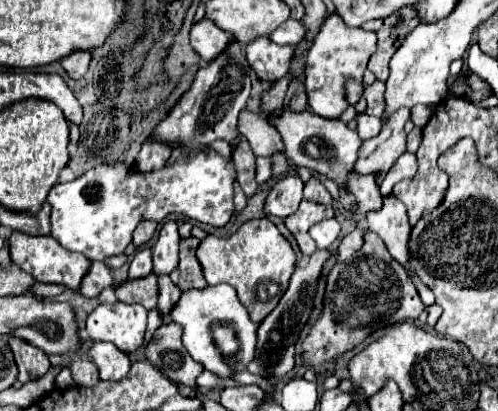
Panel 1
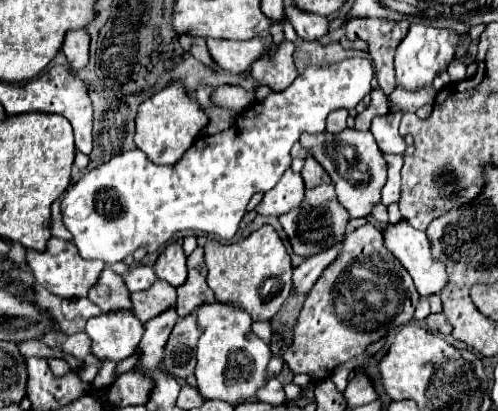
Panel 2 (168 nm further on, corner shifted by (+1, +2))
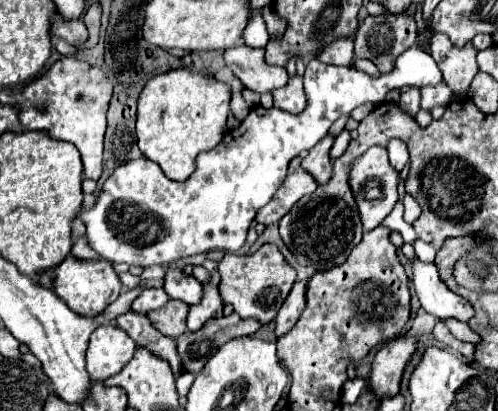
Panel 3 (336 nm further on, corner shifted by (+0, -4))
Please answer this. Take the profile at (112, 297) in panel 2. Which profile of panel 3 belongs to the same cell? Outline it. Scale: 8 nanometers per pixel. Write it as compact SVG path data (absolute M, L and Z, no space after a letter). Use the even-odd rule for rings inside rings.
M128 310L126 314L120 314L116 318L116 324L138 344L148 348L150 352L154 352L156 356L164 358L170 362L172 372L178 376L182 372L182 362L176 354L176 344L174 340L162 336L160 332L156 332L156 328L150 324L150 320L146 316L142 316L140 312Z

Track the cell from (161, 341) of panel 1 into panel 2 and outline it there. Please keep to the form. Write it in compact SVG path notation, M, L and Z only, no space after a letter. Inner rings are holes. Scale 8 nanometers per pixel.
M189 314L181 318L165 346L163 356L163 368L173 374L175 378L185 380L195 370L195 352L197 352L197 340L201 336L201 330L197 326L197 314Z

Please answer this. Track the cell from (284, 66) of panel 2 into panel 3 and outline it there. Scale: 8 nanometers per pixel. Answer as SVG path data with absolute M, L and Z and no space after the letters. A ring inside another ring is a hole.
M290 76L286 88L276 88L272 92L274 98L274 106L282 108L286 112L302 112L306 106L306 96L304 96L304 88L302 88L302 76Z

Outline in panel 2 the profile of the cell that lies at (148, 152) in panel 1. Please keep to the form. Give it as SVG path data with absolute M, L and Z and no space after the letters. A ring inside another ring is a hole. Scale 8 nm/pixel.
M173 80L137 108L135 122L137 122L137 132L135 132L137 148L143 150L151 162L173 166L183 158L185 150L189 150L195 144L201 130L209 124L209 116L205 114L199 102L189 98L187 88L181 82Z

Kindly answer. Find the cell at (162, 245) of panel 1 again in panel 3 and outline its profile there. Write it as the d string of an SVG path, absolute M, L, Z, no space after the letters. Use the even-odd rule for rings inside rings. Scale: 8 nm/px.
M180 268L166 270L164 290L168 292L170 298L182 300L186 304L196 304L196 302L200 302L200 296L202 296L202 284Z

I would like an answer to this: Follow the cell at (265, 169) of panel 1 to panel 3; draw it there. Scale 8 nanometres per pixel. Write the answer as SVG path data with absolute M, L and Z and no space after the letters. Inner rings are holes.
M416 46L402 52L396 60L394 72L384 76L370 76L362 70L350 68L350 66L332 66L324 64L320 60L310 60L304 70L304 92L306 92L306 108L300 114L282 112L280 108L264 108L256 106L250 110L246 120L236 128L230 130L222 144L212 148L210 152L202 152L196 160L194 174L184 182L174 182L164 176L160 166L148 158L130 160L122 166L118 166L108 180L104 182L104 188L100 196L96 198L96 204L92 208L82 208L78 212L78 218L86 224L86 238L90 248L108 262L124 262L130 266L152 266L152 264L170 264L182 256L192 256L208 250L226 250L226 252L238 252L248 234L248 226L254 220L256 212L270 202L276 188L282 186L288 164L292 158L296 158L302 150L310 150L314 144L318 144L326 134L328 128L340 118L348 116L354 108L366 104L366 102L382 102L386 92L392 88L402 86L434 86L442 82L442 72L438 64L434 64L434 58Z

